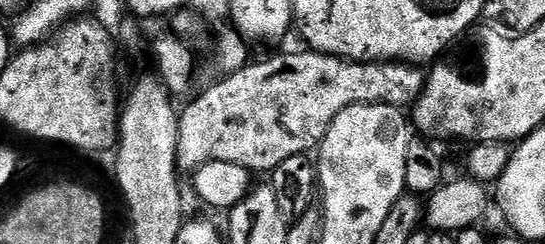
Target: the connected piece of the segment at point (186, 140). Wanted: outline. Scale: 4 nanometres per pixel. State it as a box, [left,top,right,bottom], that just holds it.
[175,52,425,172]

